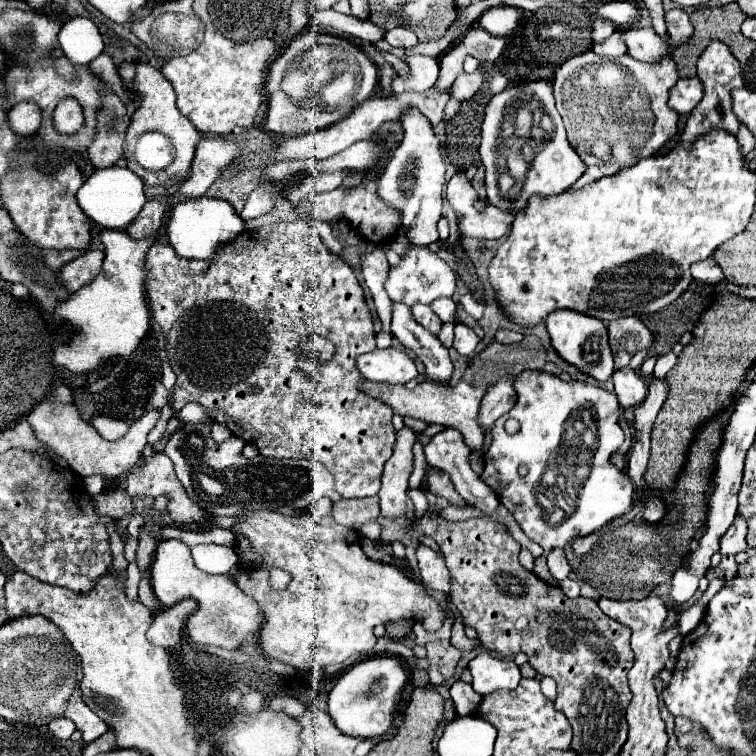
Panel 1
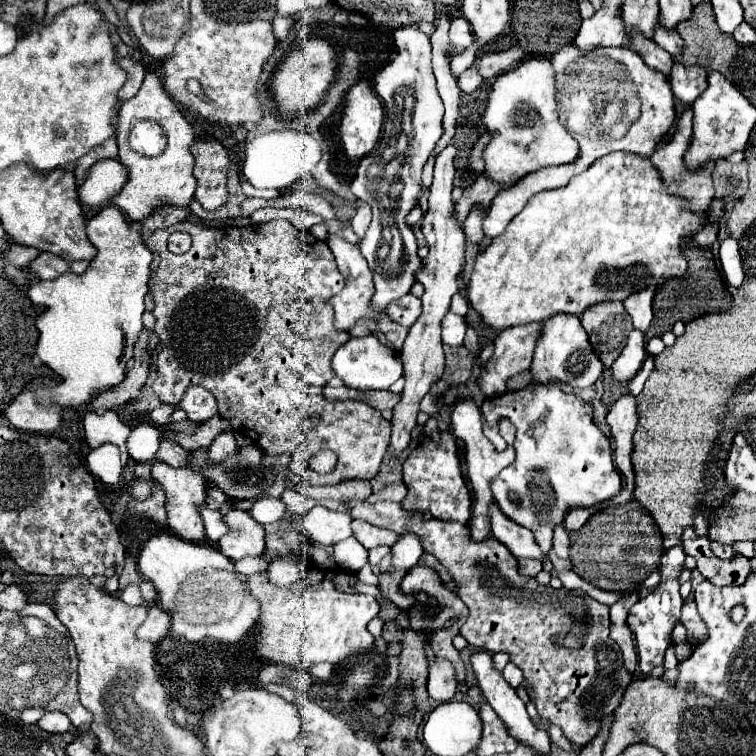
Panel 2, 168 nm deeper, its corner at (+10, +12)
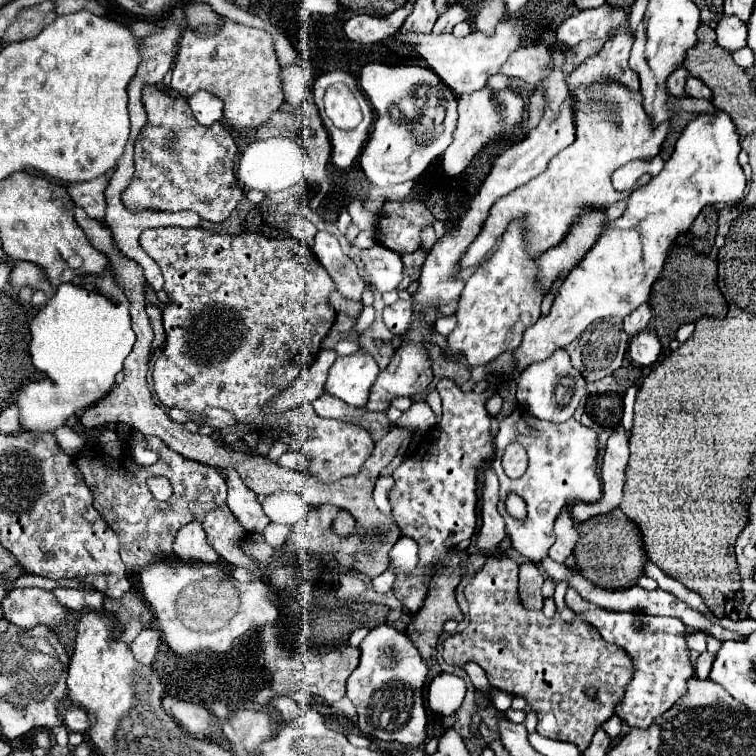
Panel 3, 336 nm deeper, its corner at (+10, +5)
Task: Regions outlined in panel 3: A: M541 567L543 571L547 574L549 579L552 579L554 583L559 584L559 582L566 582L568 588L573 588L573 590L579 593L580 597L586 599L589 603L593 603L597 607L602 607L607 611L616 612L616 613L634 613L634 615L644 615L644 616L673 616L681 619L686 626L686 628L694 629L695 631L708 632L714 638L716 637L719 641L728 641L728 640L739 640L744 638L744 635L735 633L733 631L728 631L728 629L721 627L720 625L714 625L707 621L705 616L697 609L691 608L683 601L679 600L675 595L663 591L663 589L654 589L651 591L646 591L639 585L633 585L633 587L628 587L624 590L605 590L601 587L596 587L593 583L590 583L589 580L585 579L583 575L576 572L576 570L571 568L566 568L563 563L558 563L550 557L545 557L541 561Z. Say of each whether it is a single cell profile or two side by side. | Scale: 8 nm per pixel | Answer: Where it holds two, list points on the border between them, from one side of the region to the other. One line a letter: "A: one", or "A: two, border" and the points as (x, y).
A: one

